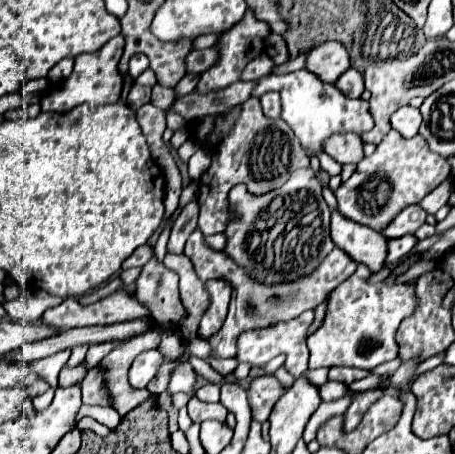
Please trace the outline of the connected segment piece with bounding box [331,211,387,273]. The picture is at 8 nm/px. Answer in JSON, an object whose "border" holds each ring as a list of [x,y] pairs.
{"border":[[[333,211],[331,239],[341,251],[345,251],[353,261],[363,263],[371,273],[383,269],[387,259],[387,241],[381,239],[381,233],[357,223],[349,223],[349,219]]]}

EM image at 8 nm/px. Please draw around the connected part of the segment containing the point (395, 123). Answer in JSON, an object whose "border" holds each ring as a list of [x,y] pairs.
{"border":[[[409,105],[397,109],[395,115],[391,117],[391,129],[395,129],[405,139],[415,137],[419,131],[419,125],[421,125],[421,113],[419,109],[409,107]]]}

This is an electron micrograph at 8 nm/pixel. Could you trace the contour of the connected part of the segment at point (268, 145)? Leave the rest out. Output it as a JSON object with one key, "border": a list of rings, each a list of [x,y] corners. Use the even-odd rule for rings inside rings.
{"border":[[[247,99],[241,105],[241,113],[233,125],[233,131],[213,149],[213,163],[199,179],[199,229],[203,235],[223,233],[229,221],[235,219],[235,213],[229,209],[229,191],[231,187],[243,183],[251,195],[265,195],[279,189],[289,181],[289,175],[295,169],[309,167],[309,155],[303,151],[299,139],[287,127],[283,119],[265,119],[259,99]]]}

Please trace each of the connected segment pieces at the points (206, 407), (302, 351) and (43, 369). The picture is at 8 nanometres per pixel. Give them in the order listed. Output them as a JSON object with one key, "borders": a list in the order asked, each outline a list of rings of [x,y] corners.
{"borders":[[[[193,397],[189,401],[187,409],[189,409],[189,417],[193,423],[203,423],[207,419],[225,421],[225,417],[227,417],[227,409],[221,403],[203,403],[197,397]]],[[[305,311],[301,317],[297,317],[297,319],[289,321],[289,323],[279,323],[279,325],[273,325],[273,327],[269,327],[265,331],[245,331],[245,333],[241,333],[237,361],[239,363],[249,361],[251,365],[263,367],[273,357],[287,355],[285,369],[293,377],[301,377],[303,371],[307,369],[307,359],[309,359],[309,351],[307,351],[307,345],[305,345],[305,333],[307,333],[307,327],[311,325],[311,321],[313,321],[313,311]]],[[[65,349],[65,351],[59,351],[59,353],[55,353],[55,355],[51,355],[51,357],[33,361],[33,363],[29,363],[29,365],[35,367],[35,371],[37,371],[53,389],[57,389],[57,375],[59,375],[59,371],[63,369],[63,365],[67,363],[69,355],[71,355],[71,349]]]]}

